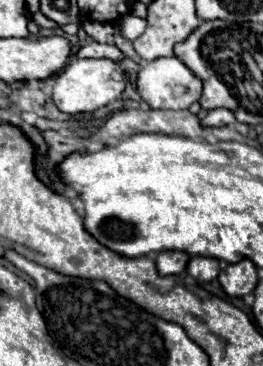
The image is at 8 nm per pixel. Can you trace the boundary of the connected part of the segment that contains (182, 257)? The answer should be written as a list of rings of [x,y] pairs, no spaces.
[[[162,251],[156,259],[160,275],[176,275],[186,271],[190,255],[184,251]]]

